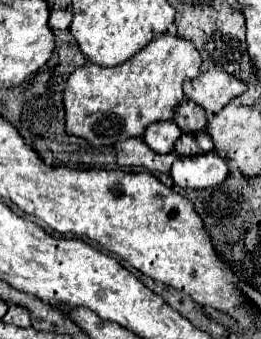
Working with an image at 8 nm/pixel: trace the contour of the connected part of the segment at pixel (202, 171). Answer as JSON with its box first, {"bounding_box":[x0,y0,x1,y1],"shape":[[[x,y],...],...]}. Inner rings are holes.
{"bounding_box":[171,152,229,188],"shape":[[[213,152],[199,156],[181,156],[171,166],[171,178],[181,188],[219,188],[229,176],[229,166]]]}

